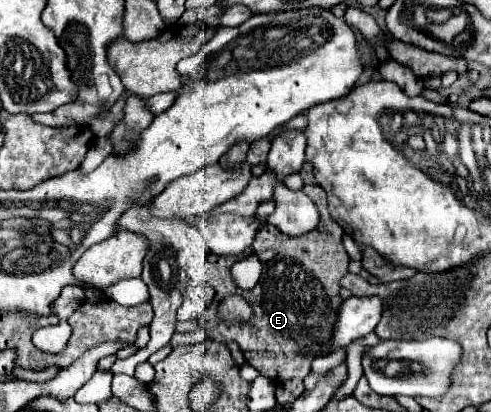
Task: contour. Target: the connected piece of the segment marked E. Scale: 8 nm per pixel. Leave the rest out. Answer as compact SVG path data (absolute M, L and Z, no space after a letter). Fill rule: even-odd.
M306 184L302 190L310 198L314 198L314 204L318 206L318 230L292 238L282 234L276 226L260 226L258 234L254 236L254 242L248 248L248 252L254 252L264 266L260 282L254 286L254 290L240 290L234 284L234 278L230 274L230 266L234 264L232 256L208 256L210 284L216 288L214 304L208 306L200 318L200 322L206 326L208 338L216 342L234 340L244 352L246 362L254 366L262 376L268 376L274 382L296 376L304 378L306 370L310 370L312 358L298 358L292 352L294 340L296 344L300 344L312 338L314 342L324 344L330 338L334 320L338 316L338 308L342 304L342 298L338 294L338 280L348 272L350 262L342 246L344 232L340 224L336 224L328 214L326 192L316 184ZM226 296L242 296L246 302L250 302L254 318L250 318L250 322L226 322L224 318L220 318L218 302L222 302L222 298Z

